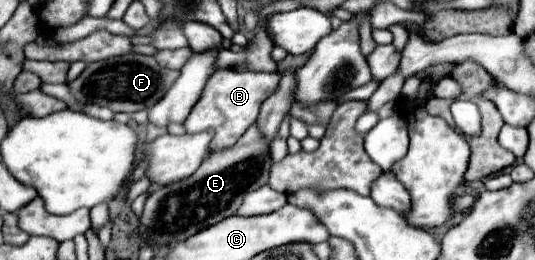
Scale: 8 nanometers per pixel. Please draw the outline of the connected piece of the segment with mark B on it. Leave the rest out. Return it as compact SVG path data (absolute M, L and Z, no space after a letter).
M218 70L210 76L198 104L194 104L190 116L184 122L188 134L198 134L204 130L214 130L214 138L210 142L210 152L220 148L230 148L238 142L238 138L256 122L260 104L276 90L280 74L266 74L266 72L232 72L232 70Z

